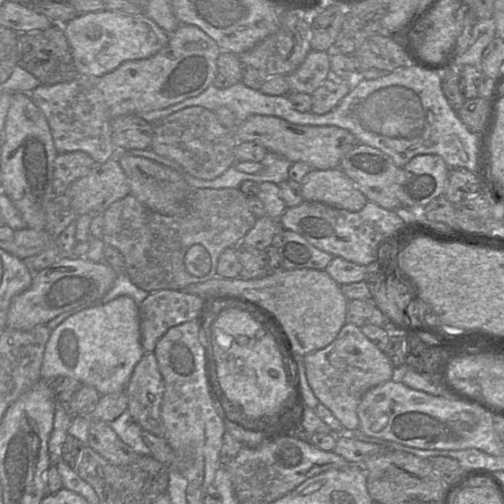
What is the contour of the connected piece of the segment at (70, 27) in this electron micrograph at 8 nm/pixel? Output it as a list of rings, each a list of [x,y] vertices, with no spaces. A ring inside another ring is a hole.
[[[105,9],[79,14],[62,26],[74,65],[80,75],[86,76],[101,77],[126,61],[149,58],[169,41],[169,33],[145,14],[120,14]]]

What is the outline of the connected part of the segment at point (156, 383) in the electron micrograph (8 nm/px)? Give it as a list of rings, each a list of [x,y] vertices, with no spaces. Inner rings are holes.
[[[154,351],[144,353],[126,387],[127,409],[143,430],[160,438],[165,437],[161,420],[161,402],[165,391]]]

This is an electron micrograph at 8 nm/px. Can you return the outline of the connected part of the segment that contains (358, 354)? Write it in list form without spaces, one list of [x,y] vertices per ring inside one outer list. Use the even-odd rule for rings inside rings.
[[[345,323],[337,337],[325,348],[307,354],[303,358],[308,384],[316,398],[326,406],[340,421],[347,431],[357,431],[359,419],[357,408],[362,396],[371,388],[396,379],[396,368],[383,351],[373,344],[361,331],[360,327]]]

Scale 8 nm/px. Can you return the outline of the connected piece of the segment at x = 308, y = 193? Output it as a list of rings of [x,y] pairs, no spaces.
[[[339,167],[328,170],[314,169],[300,184],[305,201],[320,202],[350,212],[361,210],[368,201]]]

